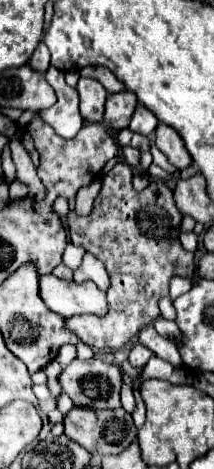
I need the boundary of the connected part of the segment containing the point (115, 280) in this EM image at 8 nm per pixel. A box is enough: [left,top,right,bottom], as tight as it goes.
[66,163,194,349]

